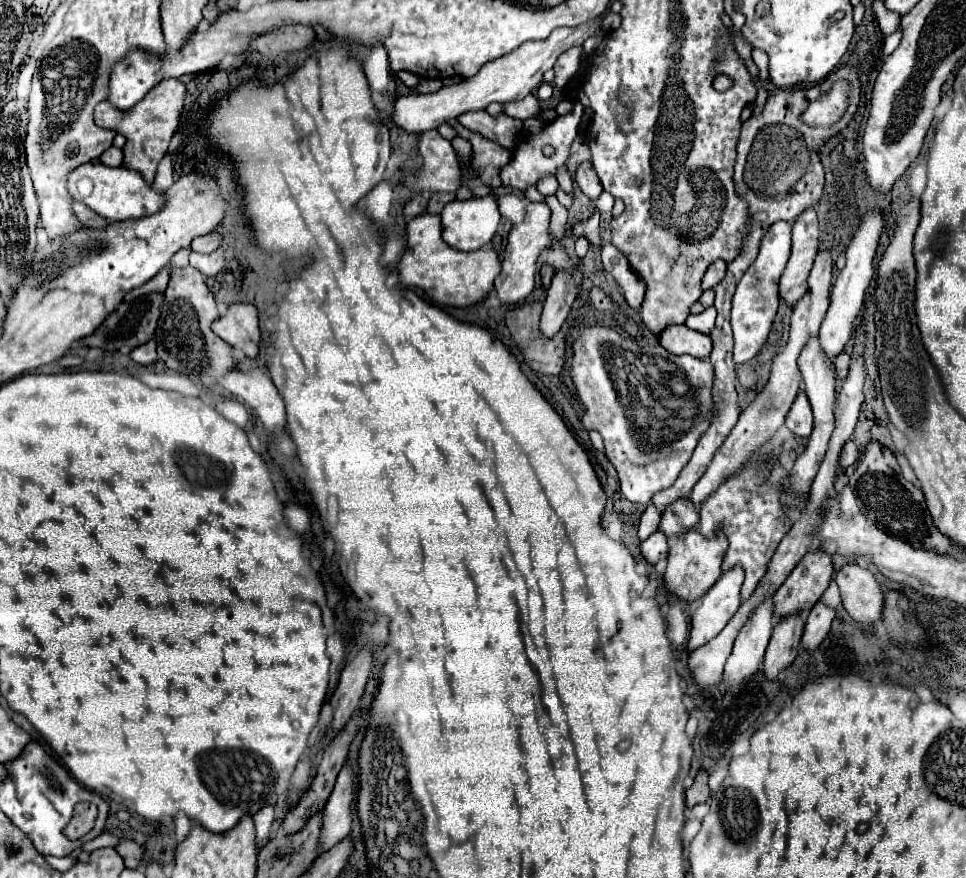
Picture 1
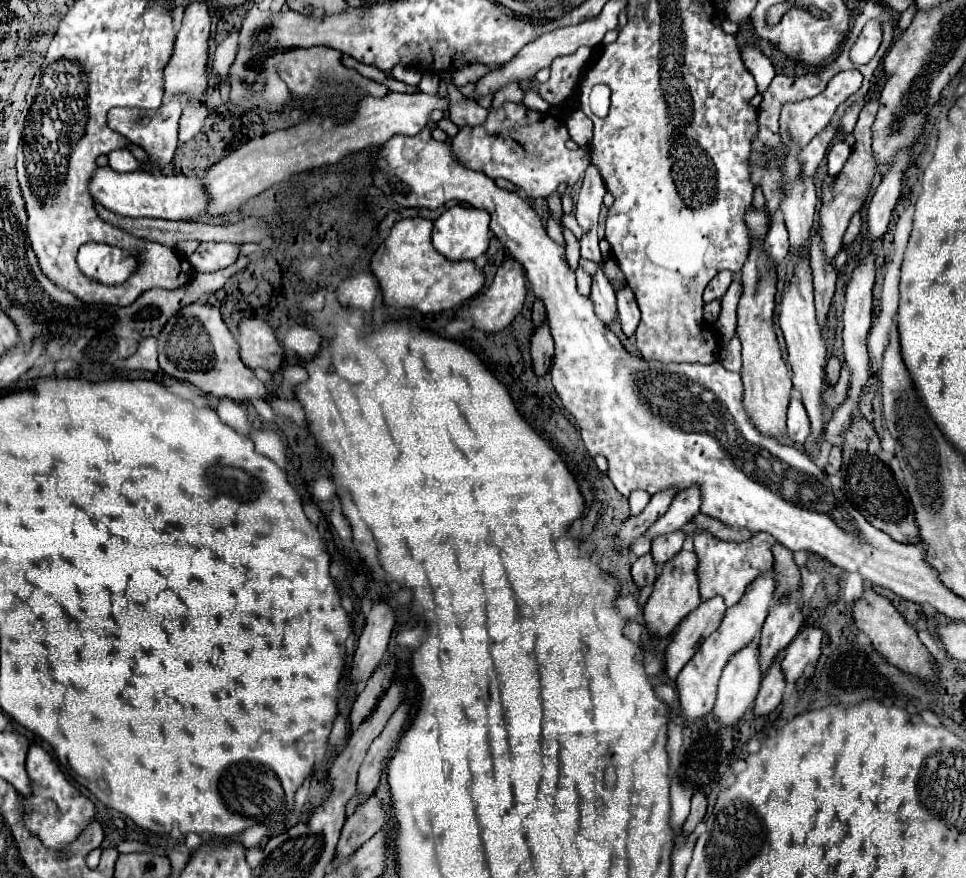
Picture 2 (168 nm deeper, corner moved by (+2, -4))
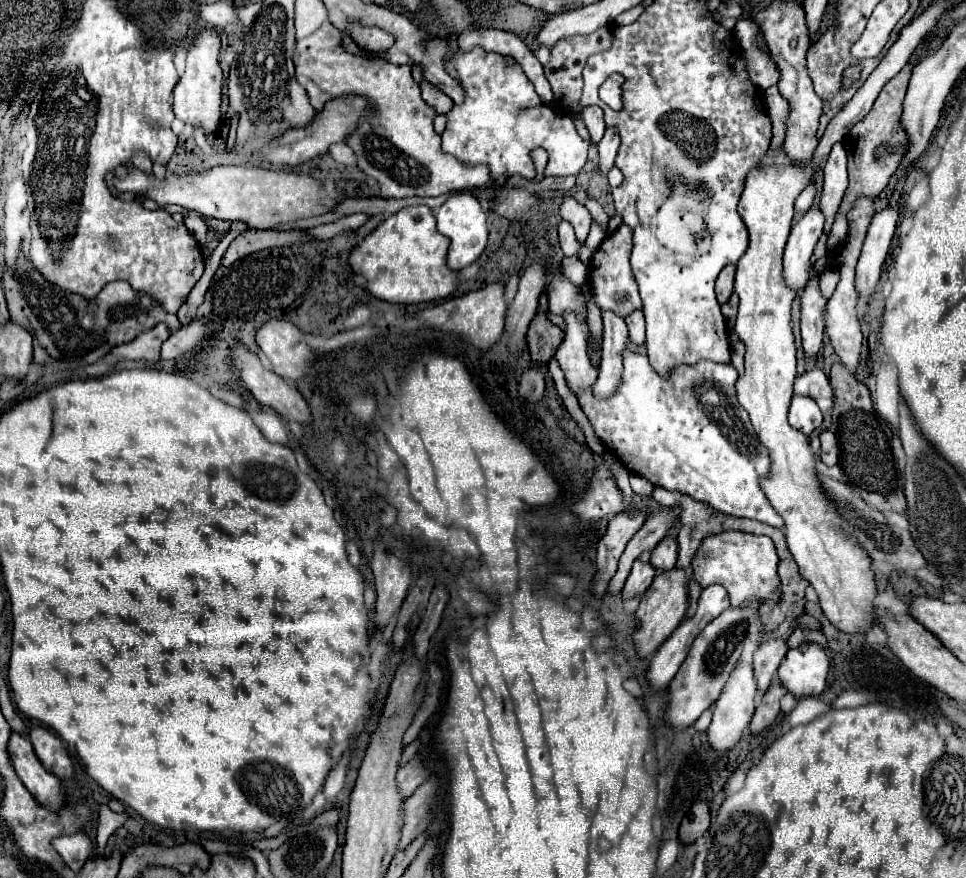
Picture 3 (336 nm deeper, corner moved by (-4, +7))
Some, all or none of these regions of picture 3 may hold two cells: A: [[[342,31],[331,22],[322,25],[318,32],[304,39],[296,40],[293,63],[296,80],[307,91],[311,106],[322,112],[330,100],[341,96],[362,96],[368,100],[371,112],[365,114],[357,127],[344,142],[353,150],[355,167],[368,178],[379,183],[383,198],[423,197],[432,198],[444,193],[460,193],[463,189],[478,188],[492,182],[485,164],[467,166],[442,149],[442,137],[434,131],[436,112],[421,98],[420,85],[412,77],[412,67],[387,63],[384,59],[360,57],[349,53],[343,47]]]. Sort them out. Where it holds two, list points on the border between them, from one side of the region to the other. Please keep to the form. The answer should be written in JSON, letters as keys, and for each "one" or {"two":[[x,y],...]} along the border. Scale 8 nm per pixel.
{"A":"one"}

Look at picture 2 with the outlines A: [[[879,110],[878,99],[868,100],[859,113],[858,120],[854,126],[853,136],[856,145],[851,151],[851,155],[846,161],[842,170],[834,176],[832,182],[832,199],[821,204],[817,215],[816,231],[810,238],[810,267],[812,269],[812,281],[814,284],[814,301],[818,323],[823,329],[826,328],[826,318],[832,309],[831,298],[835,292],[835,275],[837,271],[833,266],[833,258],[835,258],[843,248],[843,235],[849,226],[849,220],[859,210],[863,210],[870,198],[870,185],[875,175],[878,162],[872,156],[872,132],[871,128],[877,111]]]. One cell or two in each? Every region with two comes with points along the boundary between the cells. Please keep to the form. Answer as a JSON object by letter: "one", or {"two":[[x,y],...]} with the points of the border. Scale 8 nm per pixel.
{"A":{"two":[[816,230],[821,256],[832,264]]}}

